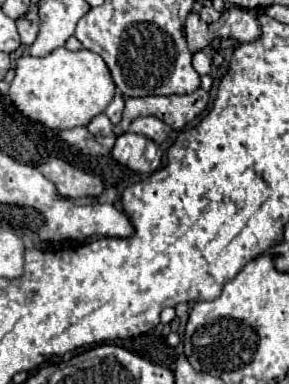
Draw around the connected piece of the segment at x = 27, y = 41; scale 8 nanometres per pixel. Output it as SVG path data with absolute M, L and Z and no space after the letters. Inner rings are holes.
M20 17L20 19L16 19L16 25L18 25L20 41L22 41L24 45L32 45L34 39L36 39L36 35L38 35L38 23L32 23L32 21Z

